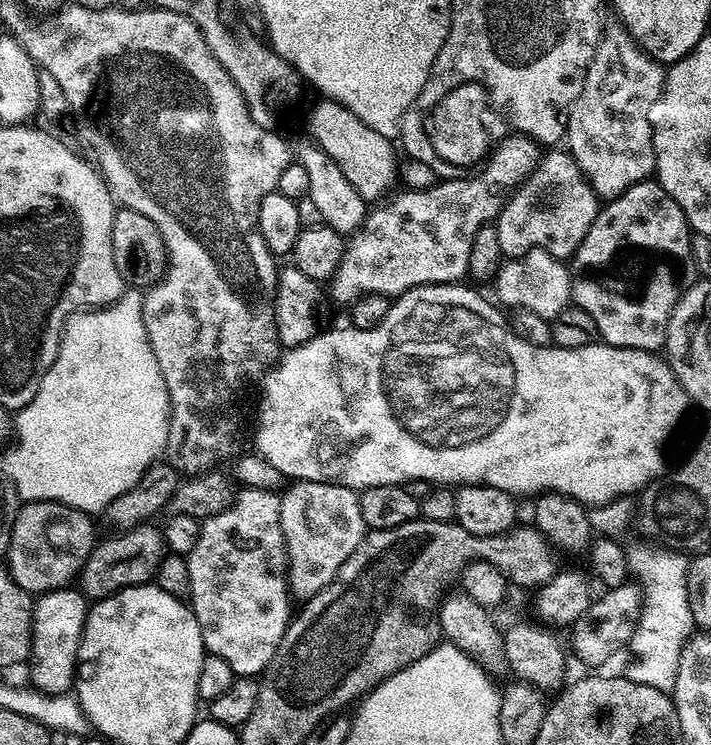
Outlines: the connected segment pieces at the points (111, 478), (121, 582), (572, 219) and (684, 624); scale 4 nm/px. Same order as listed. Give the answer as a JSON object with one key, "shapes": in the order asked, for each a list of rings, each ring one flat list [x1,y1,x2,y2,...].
{"shapes":[[[128,290,113,304,74,312,64,323,56,361,52,363,50,370,46,370,46,374,38,386,38,394,34,394,34,398,25,408,19,409,14,420,14,436,18,443,15,445,16,452,12,452,8,456,6,471,15,487,17,497,21,501,53,500,62,502,66,506,74,506,89,514,100,514,103,513,108,503,113,502,114,498,118,498,120,494,126,493,138,484,148,468,165,455,168,447,168,419,172,413,172,403,168,401,166,382,162,378,162,370,158,370,158,362,154,358,154,350,150,346,146,326,142,322,143,305,141,293,136,290]],[[151,523,140,524,128,532,109,535,109,540,101,539,97,543,78,577,79,591,89,601,105,600,123,588,137,588,155,577,158,566,164,561,166,549,163,531,159,527,152,527]],[[552,150,524,183,508,197,494,221,498,243,505,257,519,258,540,248,551,256,575,256,582,238,590,230,598,211,598,197,580,173,575,158,567,151]],[[667,546,655,547,640,548,636,556,628,557,628,570,639,585,643,608,630,641,633,660,628,664,626,675,629,680,642,682,642,686,654,686,654,690,671,693,683,648,694,635,692,607,688,601,689,557]]]}

